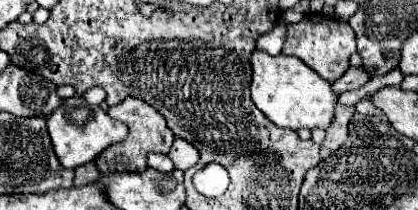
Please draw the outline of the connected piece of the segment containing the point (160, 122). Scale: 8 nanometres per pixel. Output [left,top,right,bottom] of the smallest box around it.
[96,98,174,174]

